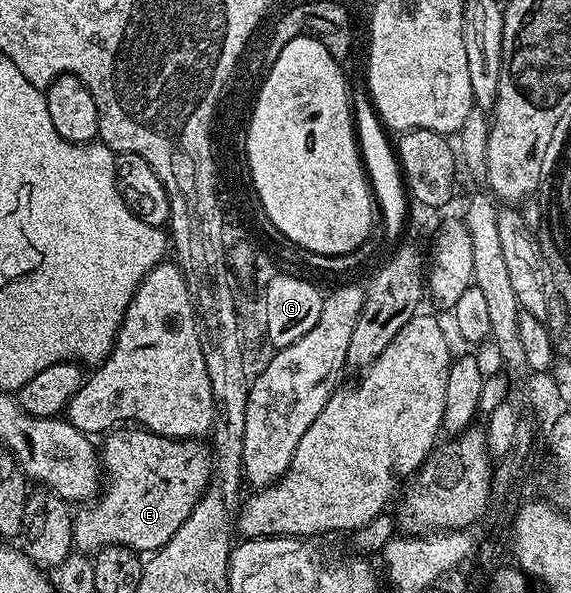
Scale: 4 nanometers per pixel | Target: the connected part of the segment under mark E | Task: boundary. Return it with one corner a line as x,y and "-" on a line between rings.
122,426
111,431
100,444
100,459
104,469
104,487
100,495
89,506
77,509
74,516
74,548
79,553
97,554
115,544
132,548
139,554
153,554
163,548
184,526
184,522
192,514
192,510
200,502
210,485
212,452
202,445
198,438
173,440
170,436
161,436
155,432
147,432
141,427

